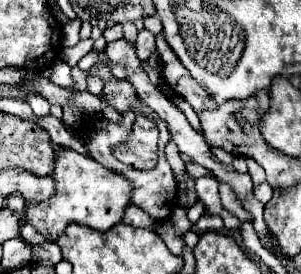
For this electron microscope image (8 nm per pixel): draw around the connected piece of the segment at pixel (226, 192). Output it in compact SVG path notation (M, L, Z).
M219 182L219 192L221 192L221 204L223 204L229 212L233 212L239 220L251 220L251 214L247 214L247 212L243 210L241 202L237 200L237 196L235 196L235 192L231 190L229 184Z

